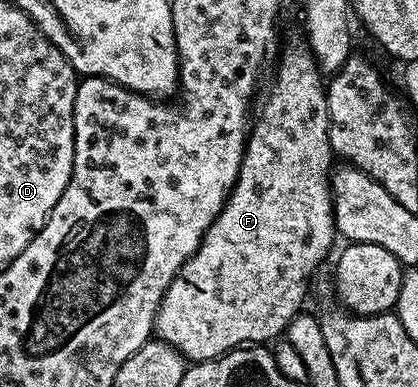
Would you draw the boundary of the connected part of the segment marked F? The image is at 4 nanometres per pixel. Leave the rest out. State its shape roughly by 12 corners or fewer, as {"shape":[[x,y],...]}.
{"shape":[[286,46],[234,188],[172,279],[190,363],[303,312],[334,245],[330,116]]}

